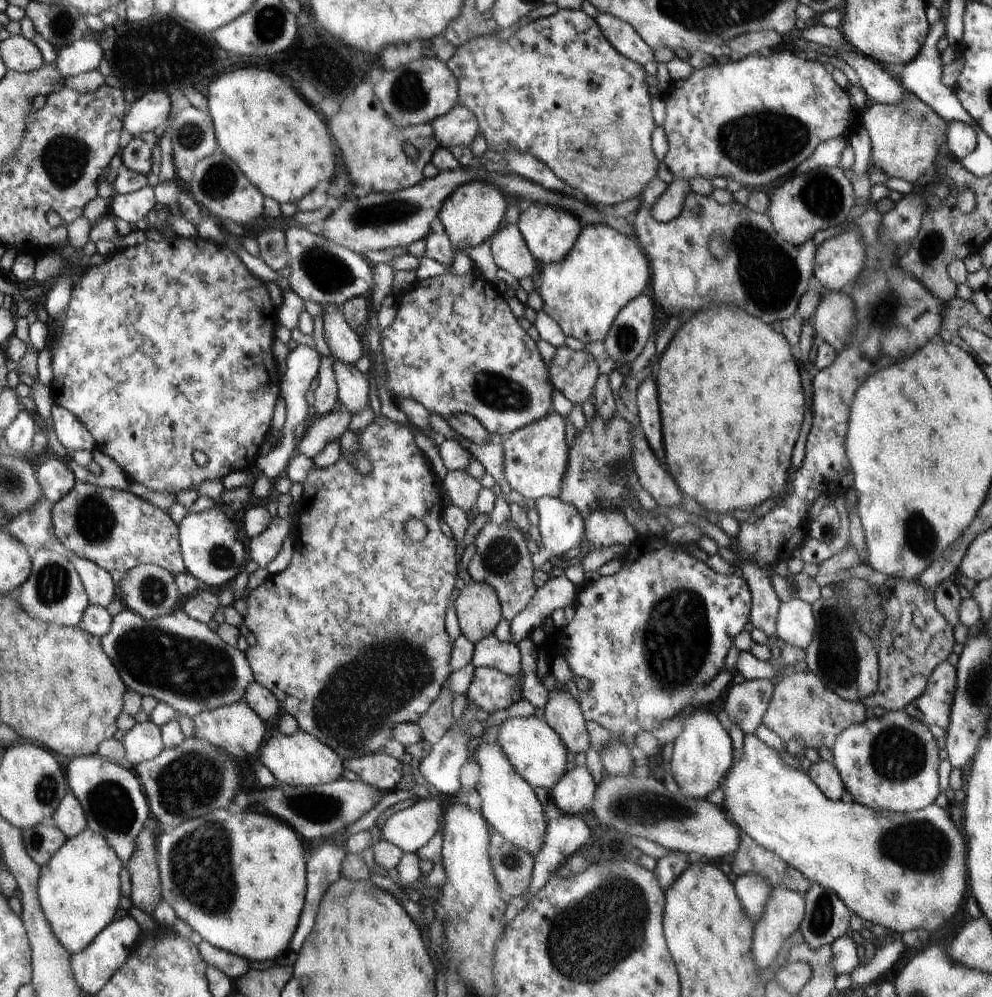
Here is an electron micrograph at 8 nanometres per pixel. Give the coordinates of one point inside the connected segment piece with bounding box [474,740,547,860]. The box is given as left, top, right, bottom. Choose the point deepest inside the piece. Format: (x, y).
(510, 806)

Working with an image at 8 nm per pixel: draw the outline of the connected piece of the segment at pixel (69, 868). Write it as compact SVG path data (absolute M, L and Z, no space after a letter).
M88 828L75 837L69 838L44 866L40 866L37 890L39 903L47 923L50 923L51 931L56 935L59 943L62 943L63 949L71 955L86 948L98 933L114 920L114 914L118 910L120 896L122 896L120 874L123 867L124 862L116 856L108 841L101 834Z

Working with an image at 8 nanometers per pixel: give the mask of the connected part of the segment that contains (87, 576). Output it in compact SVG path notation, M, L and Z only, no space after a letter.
M66 552L64 556L78 571L90 603L106 608L112 600L117 598L117 588L109 572L73 552Z

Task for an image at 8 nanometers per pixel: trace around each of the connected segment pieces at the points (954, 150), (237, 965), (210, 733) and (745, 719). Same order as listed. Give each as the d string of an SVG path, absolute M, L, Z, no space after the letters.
M962 121L947 122L945 128L945 151L959 161L976 150L976 132Z
M196 939L200 956L207 965L216 967L218 970L227 974L233 981L240 975L248 972L252 966L241 956L232 954L231 952L216 948L206 941Z
M244 700L198 713L191 719L195 726L194 737L207 740L230 756L240 758L240 760L250 758L253 756L252 754L259 752L265 742L266 724Z
M768 678L746 679L742 684L731 685L728 697L724 704L721 718L728 727L738 726L746 735L755 734L756 728L760 726L764 713L775 691L775 683Z

